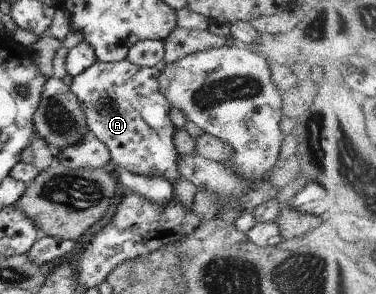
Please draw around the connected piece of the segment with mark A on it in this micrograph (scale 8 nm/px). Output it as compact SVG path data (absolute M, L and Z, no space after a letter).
M125 58L110 63L93 63L74 77L69 87L75 98L83 105L81 110L86 127L92 136L98 138L107 147L110 154L110 167L120 166L132 173L159 175L172 184L174 180L181 179L181 176L177 172L177 152L172 141L174 126L168 115L171 106L160 91L159 75L159 66L140 67L131 64Z

